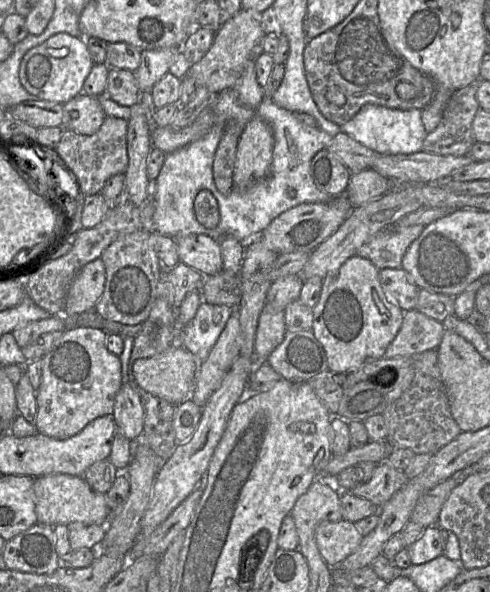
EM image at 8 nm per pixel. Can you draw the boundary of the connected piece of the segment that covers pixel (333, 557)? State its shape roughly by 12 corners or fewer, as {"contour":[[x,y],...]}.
{"contour":[[323,521],[317,548],[330,568],[350,556],[362,538],[354,523]]}

